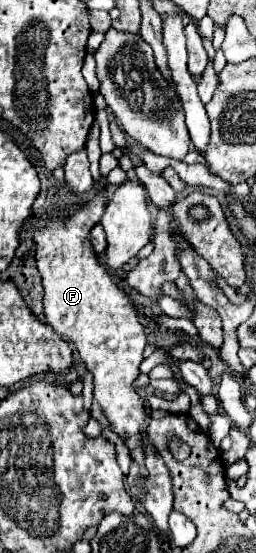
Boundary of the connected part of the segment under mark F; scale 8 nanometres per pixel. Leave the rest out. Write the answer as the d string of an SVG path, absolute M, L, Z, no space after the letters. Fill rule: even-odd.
M93 198L87 200L69 220L65 222L53 222L49 228L43 228L35 232L35 260L37 260L37 270L43 278L43 304L45 304L45 316L47 324L53 326L53 330L63 336L67 342L71 342L81 360L85 362L87 370L93 374L95 380L95 400L99 402L103 414L109 420L111 430L123 440L123 444L129 448L129 454L133 460L139 460L143 456L143 436L141 432L147 426L149 414L145 408L145 402L139 398L135 392L135 380L139 378L141 362L143 362L143 348L147 344L143 326L137 320L137 314L123 290L117 288L117 284L111 280L107 270L99 264L91 242L89 242L89 228L101 220L101 214L105 210L107 198Z

